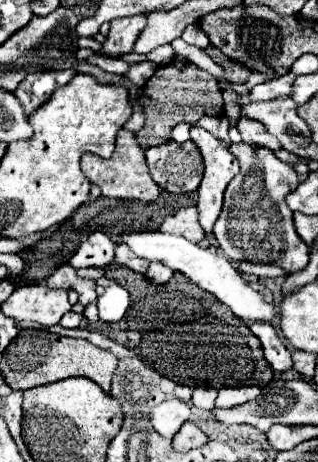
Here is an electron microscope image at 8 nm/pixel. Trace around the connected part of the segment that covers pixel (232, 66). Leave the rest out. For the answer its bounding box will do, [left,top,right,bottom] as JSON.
[205,45,251,83]

